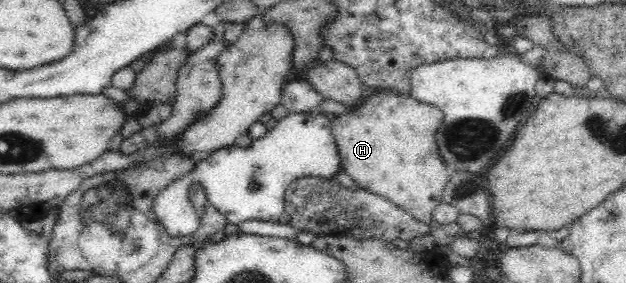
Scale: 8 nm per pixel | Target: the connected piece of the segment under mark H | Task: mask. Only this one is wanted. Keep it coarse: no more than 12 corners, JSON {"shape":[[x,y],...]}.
{"shape":[[374,91],[335,117],[357,187],[432,224],[440,108]]}

